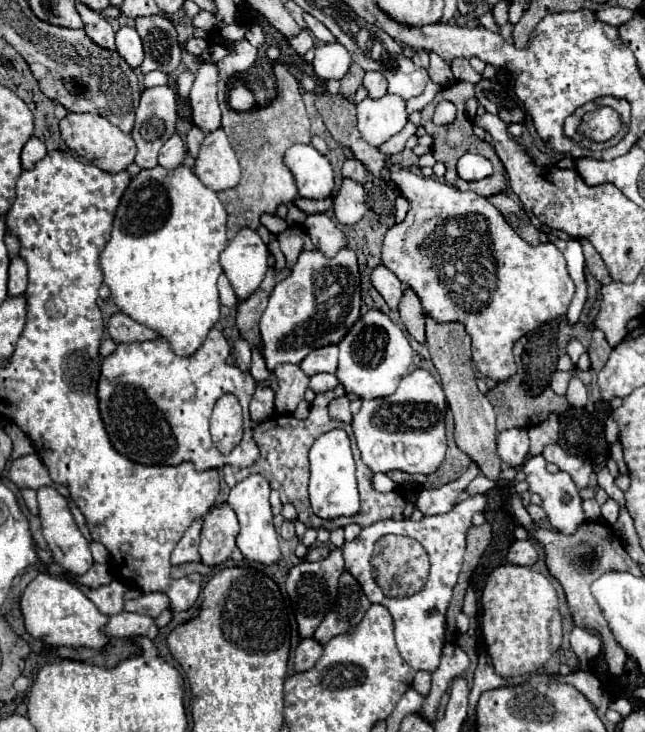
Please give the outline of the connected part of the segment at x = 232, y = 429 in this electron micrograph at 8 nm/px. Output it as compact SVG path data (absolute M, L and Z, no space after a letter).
M230 393L222 395L210 417L210 432L215 447L228 454L243 436L243 418L238 399Z

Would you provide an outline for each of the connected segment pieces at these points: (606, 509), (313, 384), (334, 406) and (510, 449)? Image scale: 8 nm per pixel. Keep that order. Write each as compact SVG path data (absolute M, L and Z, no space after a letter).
M608 499L608 501L602 505L602 519L604 519L606 523L610 523L610 525L618 519L618 503L616 503L616 501Z
M316 373L310 377L310 389L314 393L326 393L330 389L336 389L338 385L338 379L336 375L330 375L330 373Z
M342 395L342 397L336 397L334 401L330 401L330 409L328 409L328 413L330 413L330 419L334 419L334 421L344 421L344 423L350 423L350 421L352 421L352 413L350 413L348 405L350 405L350 399L348 399L348 395Z
M506 429L498 431L498 457L516 467L522 463L524 455L528 453L528 431L526 429Z

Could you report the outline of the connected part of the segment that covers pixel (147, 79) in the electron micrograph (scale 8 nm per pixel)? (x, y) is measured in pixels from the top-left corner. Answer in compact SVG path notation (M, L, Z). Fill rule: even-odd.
M150 71L144 75L144 85L146 87L158 87L158 85L166 85L168 77L162 71Z

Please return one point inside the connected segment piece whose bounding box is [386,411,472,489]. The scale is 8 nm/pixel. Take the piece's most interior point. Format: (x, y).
(455, 462)

